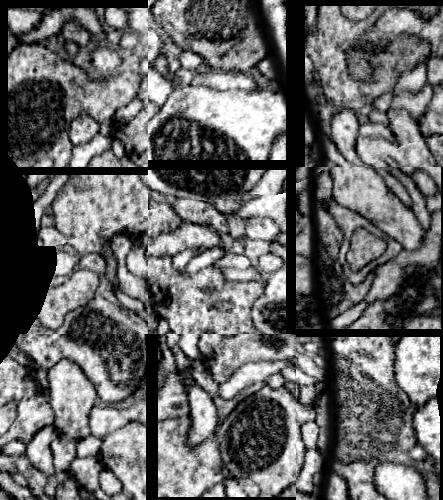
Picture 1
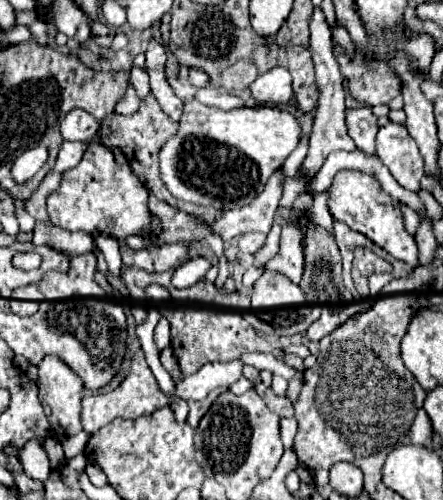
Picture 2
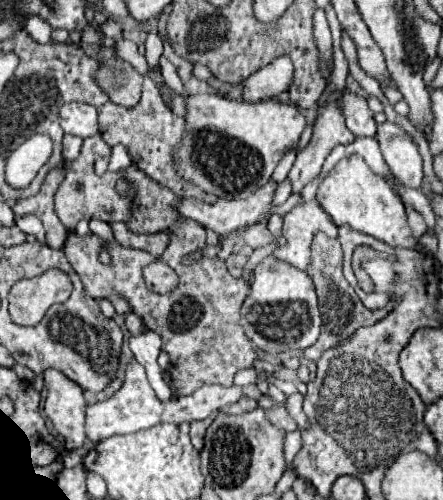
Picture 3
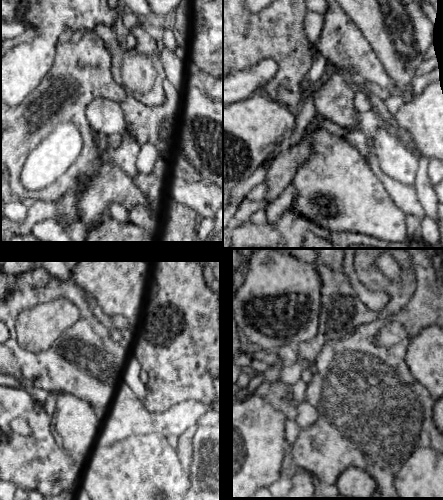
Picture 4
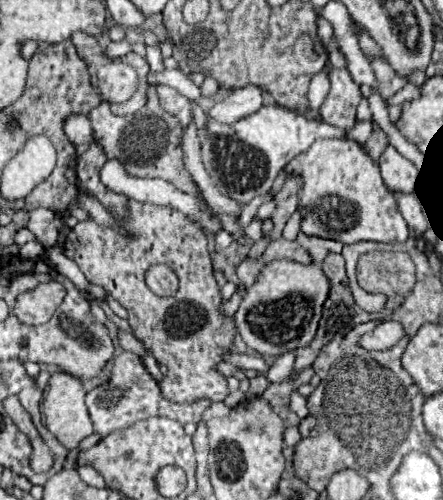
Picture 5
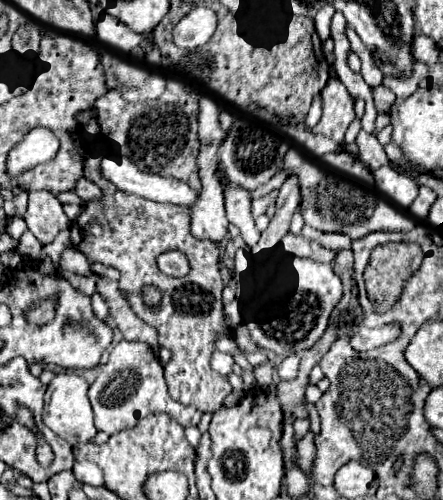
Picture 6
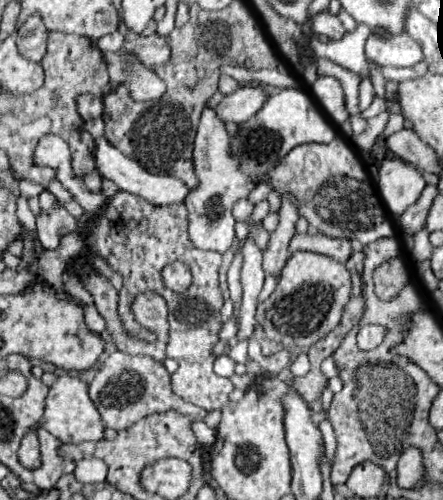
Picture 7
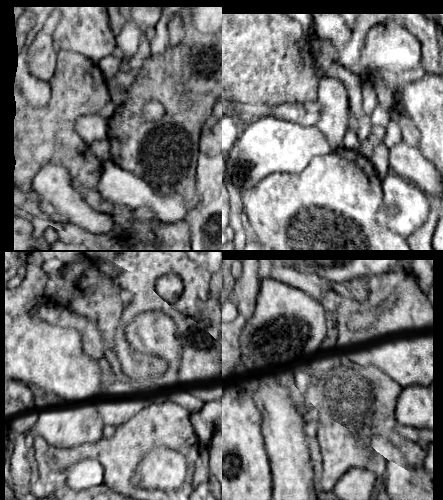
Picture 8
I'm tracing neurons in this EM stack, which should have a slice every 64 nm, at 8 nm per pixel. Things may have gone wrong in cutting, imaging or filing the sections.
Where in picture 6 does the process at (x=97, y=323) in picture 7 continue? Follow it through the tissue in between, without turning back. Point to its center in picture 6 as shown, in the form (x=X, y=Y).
(x=101, y=307)

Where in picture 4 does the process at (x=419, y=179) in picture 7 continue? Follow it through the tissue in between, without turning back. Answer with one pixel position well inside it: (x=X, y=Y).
(x=401, y=164)

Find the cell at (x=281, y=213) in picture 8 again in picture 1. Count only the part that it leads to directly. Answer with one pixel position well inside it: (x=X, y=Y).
(x=356, y=186)

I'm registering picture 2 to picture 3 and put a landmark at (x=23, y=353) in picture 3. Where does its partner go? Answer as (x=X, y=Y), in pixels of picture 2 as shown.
(x=23, y=344)

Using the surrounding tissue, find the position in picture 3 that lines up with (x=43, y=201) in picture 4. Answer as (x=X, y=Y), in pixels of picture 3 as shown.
(x=24, y=202)

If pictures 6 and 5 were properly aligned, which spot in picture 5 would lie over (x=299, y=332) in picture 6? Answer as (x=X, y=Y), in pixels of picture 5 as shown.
(x=293, y=330)

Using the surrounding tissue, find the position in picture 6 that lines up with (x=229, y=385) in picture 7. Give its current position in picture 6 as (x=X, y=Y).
(x=221, y=387)

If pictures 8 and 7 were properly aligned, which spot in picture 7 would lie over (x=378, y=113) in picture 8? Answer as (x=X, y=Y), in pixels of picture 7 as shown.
(x=377, y=108)

